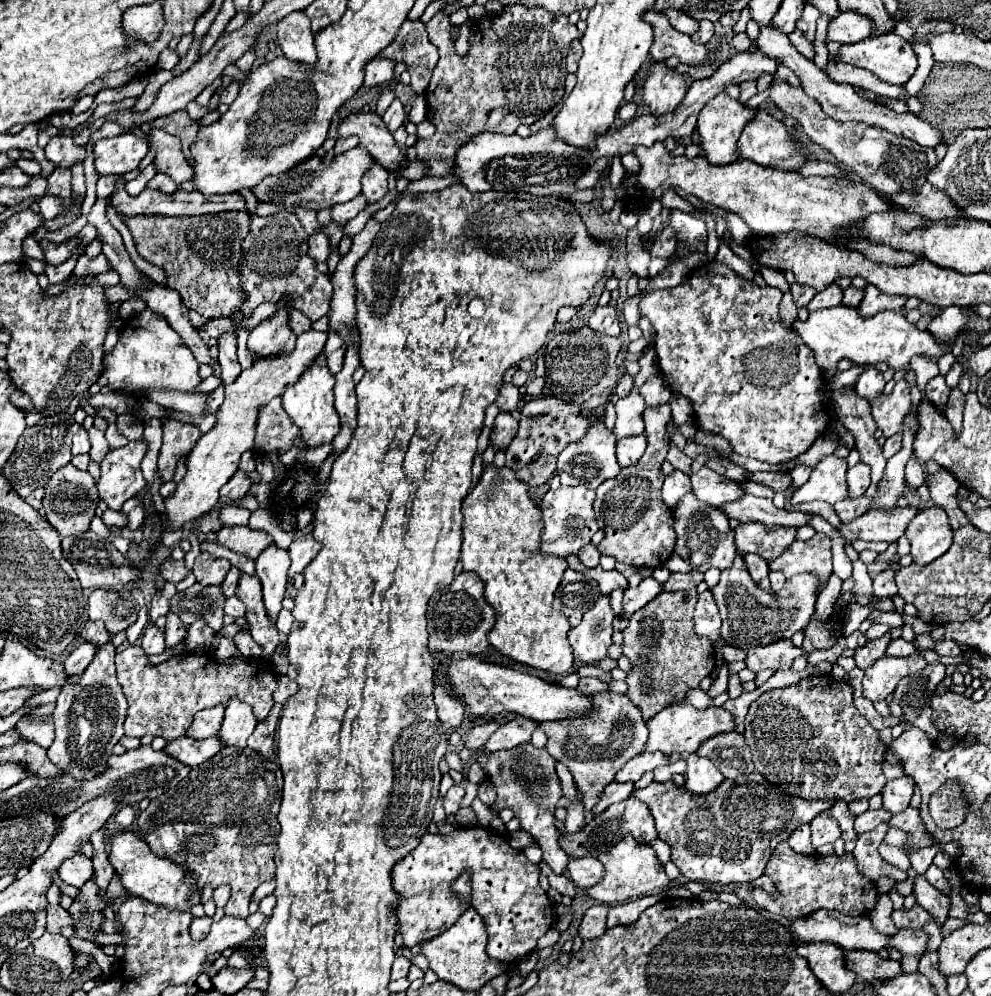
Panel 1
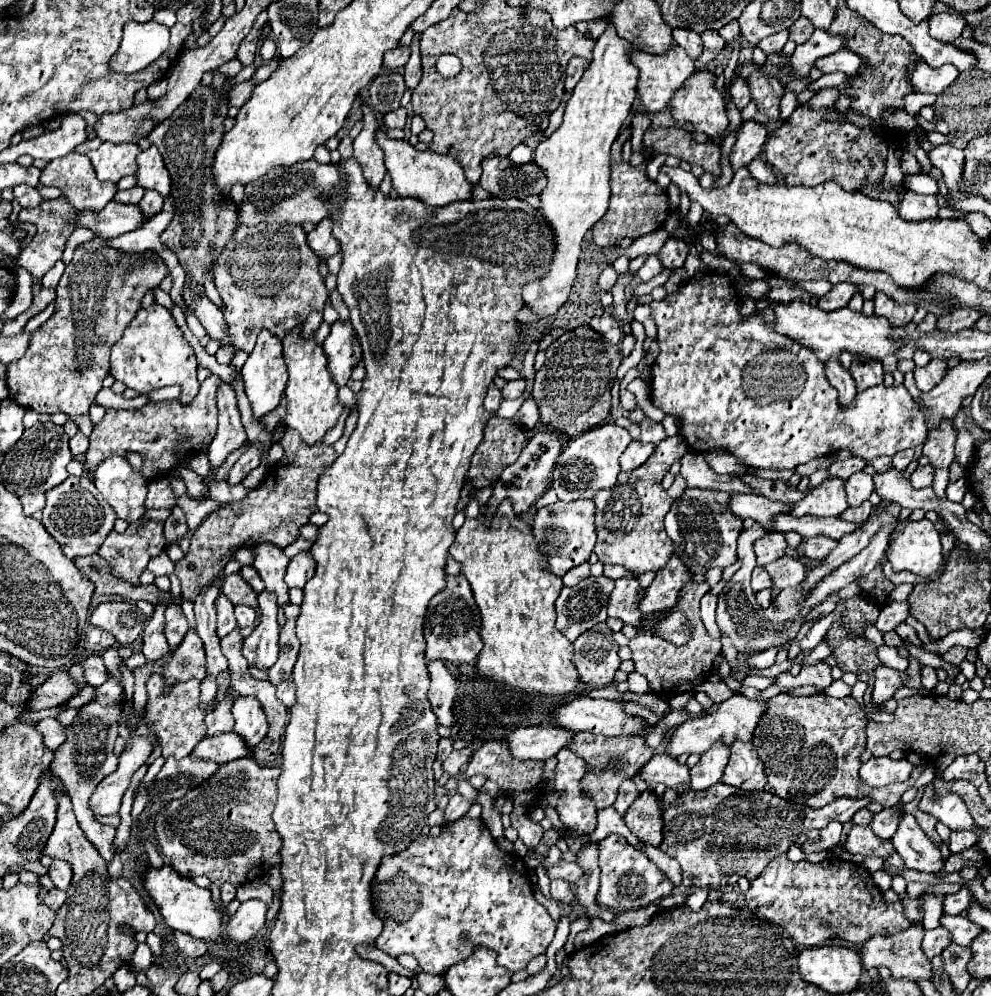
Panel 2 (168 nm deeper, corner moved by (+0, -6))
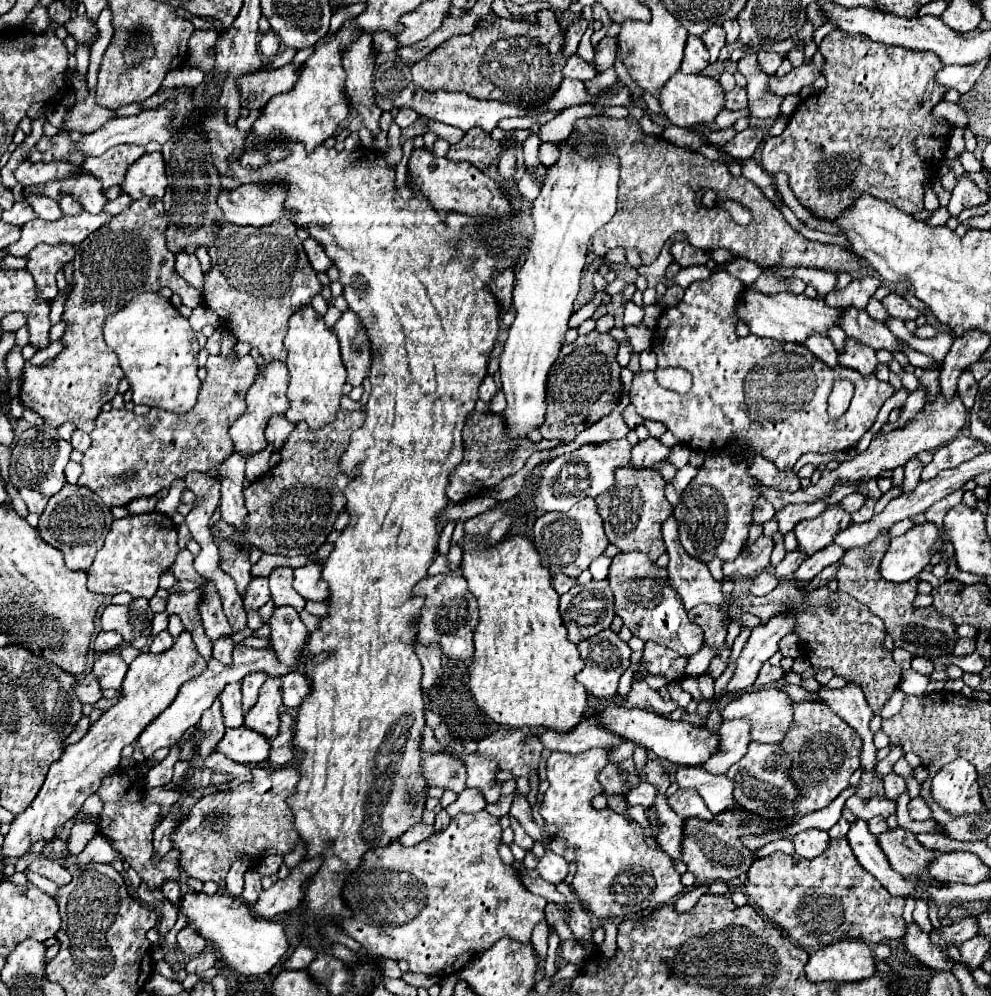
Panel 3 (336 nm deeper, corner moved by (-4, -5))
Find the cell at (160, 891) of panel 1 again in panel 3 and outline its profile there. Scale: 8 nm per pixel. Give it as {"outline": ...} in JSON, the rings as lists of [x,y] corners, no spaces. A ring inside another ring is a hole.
{"outline":[[[190,891],[180,897],[178,909],[188,917],[188,925],[192,925],[196,933],[200,933],[200,937],[212,941],[224,961],[238,973],[270,973],[272,967],[278,965],[288,951],[284,927],[274,921],[256,919],[252,909],[240,899],[232,899],[228,895],[206,895],[204,891]]]}

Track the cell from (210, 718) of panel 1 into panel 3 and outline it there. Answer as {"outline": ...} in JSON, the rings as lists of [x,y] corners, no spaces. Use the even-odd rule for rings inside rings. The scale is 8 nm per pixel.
{"outline":[[[240,683],[226,685],[224,691],[220,693],[222,701],[222,715],[224,715],[224,725],[226,727],[240,727],[244,721],[244,713],[240,709],[242,693],[240,693]]]}

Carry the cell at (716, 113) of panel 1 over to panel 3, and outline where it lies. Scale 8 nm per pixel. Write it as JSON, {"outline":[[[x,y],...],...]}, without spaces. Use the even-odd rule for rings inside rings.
{"outline":[[[678,71],[662,87],[662,91],[660,91],[660,105],[662,105],[664,113],[666,113],[666,117],[674,125],[678,125],[678,127],[692,127],[692,125],[706,127],[724,109],[724,89],[722,89],[722,85],[716,79],[706,77],[702,73],[686,75],[686,73]]]}

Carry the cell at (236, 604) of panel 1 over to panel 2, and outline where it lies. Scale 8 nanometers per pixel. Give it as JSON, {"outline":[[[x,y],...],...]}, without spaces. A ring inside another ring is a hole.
{"outline":[[[236,606],[236,620],[238,620],[240,628],[252,626],[256,620],[256,610],[250,606]]]}

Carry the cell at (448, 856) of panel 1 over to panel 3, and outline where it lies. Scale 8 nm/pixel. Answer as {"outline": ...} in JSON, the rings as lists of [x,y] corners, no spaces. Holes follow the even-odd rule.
{"outline":[[[484,809],[470,815],[456,815],[444,831],[434,833],[414,847],[404,847],[394,841],[388,847],[366,851],[364,863],[354,869],[346,881],[344,899],[354,911],[354,917],[340,921],[342,931],[362,943],[370,957],[404,959],[412,973],[438,977],[442,977],[440,973],[458,973],[474,953],[490,949],[502,937],[532,945],[532,931],[544,919],[546,899],[530,893],[520,881],[520,873],[500,859],[496,853],[500,835],[502,827],[498,817]]]}

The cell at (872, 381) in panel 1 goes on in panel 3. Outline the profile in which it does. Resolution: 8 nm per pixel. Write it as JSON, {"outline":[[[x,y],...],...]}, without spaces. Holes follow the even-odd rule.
{"outline":[[[848,337],[846,341],[846,349],[840,353],[840,363],[844,367],[850,367],[854,371],[858,371],[860,375],[872,375],[878,367],[878,359],[876,359],[876,351],[860,345],[856,339]]]}

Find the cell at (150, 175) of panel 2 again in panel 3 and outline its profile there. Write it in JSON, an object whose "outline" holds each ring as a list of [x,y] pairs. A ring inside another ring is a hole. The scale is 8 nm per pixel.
{"outline":[[[146,153],[128,167],[122,191],[134,199],[140,197],[164,197],[168,179],[164,171],[162,153]]]}

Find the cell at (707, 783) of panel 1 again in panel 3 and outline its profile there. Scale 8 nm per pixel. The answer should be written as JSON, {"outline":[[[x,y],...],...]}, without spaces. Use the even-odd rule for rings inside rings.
{"outline":[[[748,719],[724,721],[720,731],[720,743],[716,753],[702,765],[712,775],[724,775],[728,767],[732,767],[746,753],[750,743],[750,723]]]}

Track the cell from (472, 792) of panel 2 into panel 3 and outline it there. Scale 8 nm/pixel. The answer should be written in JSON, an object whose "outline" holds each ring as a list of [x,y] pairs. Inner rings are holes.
{"outline":[[[440,753],[440,755],[424,755],[424,777],[430,787],[442,787],[450,789],[454,793],[462,793],[466,789],[466,773],[464,765],[456,761],[450,753]]]}

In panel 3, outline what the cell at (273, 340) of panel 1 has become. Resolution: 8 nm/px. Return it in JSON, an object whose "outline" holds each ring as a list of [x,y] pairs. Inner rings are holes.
{"outline":[[[264,361],[264,365],[260,365],[260,373],[256,375],[256,381],[250,385],[250,389],[246,393],[246,403],[248,403],[246,413],[230,427],[230,437],[234,441],[236,451],[242,451],[244,455],[252,455],[256,451],[262,451],[268,445],[266,439],[264,439],[264,429],[266,429],[268,419],[274,413],[284,415],[288,411],[286,387],[288,387],[286,363],[282,363],[282,361]]]}

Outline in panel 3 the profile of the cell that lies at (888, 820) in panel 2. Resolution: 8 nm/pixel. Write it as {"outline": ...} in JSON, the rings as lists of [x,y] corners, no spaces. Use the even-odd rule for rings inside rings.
{"outline":[[[916,797],[910,801],[908,805],[908,813],[910,813],[910,819],[912,821],[924,821],[924,819],[930,819],[930,807],[924,803],[922,797]]]}

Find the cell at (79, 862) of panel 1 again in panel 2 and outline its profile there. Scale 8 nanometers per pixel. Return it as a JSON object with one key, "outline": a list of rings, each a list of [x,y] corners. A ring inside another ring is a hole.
{"outline":[[[52,860],[52,864],[48,866],[48,876],[52,878],[52,882],[58,890],[68,890],[70,880],[72,880],[72,870],[70,870],[68,862]]]}

